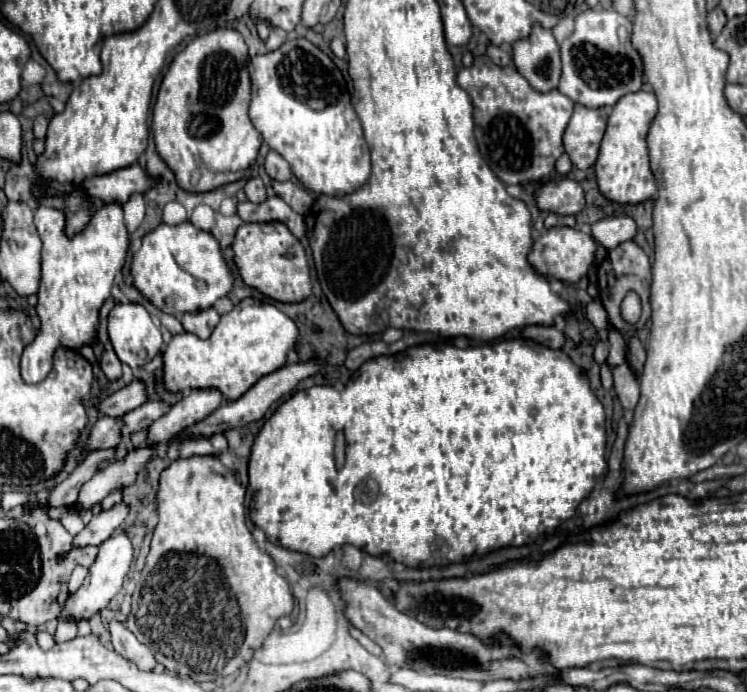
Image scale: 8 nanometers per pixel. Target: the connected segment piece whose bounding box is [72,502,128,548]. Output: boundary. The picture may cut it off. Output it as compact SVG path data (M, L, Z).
M120 502L112 510L92 516L92 520L84 526L84 530L74 536L74 542L72 542L74 548L84 548L90 544L100 546L124 522L126 514L128 514L128 506Z

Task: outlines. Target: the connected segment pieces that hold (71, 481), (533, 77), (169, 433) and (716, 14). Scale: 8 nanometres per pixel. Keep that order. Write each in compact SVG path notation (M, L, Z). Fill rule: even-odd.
M108 448L108 450L96 450L92 454L88 454L88 458L62 482L54 488L54 492L48 496L48 502L44 506L44 510L48 512L50 508L56 508L56 506L70 506L74 504L76 496L78 496L78 488L90 480L90 476L94 476L94 472L116 458L116 448Z
M536 24L526 40L512 44L512 62L536 92L550 92L560 80L560 48L550 30Z
M200 388L186 392L184 398L176 402L168 414L158 418L150 426L148 444L170 444L188 426L204 420L210 412L214 412L224 400L224 394L216 388Z
M714 8L714 12L708 14L708 30L710 30L712 38L718 36L718 32L722 32L726 20L728 20L728 18L726 18L726 14L724 14L720 8Z

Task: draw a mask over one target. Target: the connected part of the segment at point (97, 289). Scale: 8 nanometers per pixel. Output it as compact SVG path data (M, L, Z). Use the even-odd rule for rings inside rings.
M106 204L94 212L90 224L72 240L64 234L64 222L64 214L48 206L38 206L34 216L34 224L42 238L42 280L36 306L40 330L22 354L22 378L28 384L42 382L48 376L58 348L80 350L96 342L100 308L110 296L114 276L124 266L128 252L128 230L118 204Z

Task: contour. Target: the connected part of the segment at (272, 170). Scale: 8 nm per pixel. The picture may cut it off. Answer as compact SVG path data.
M270 150L266 154L266 160L264 160L264 168L268 172L270 178L274 180L288 180L292 176L292 170L290 170L290 164L274 150Z

